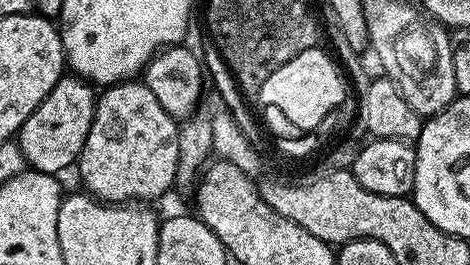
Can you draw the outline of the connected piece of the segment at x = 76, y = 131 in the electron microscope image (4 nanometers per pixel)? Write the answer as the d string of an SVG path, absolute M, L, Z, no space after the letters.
M64 75L56 83L56 87L48 91L40 107L36 107L32 115L28 115L16 134L16 142L25 164L39 173L55 175L61 174L61 169L66 169L69 165L71 168L84 147L84 139L88 139L88 127L92 127L95 104L95 90L87 82L77 75Z

